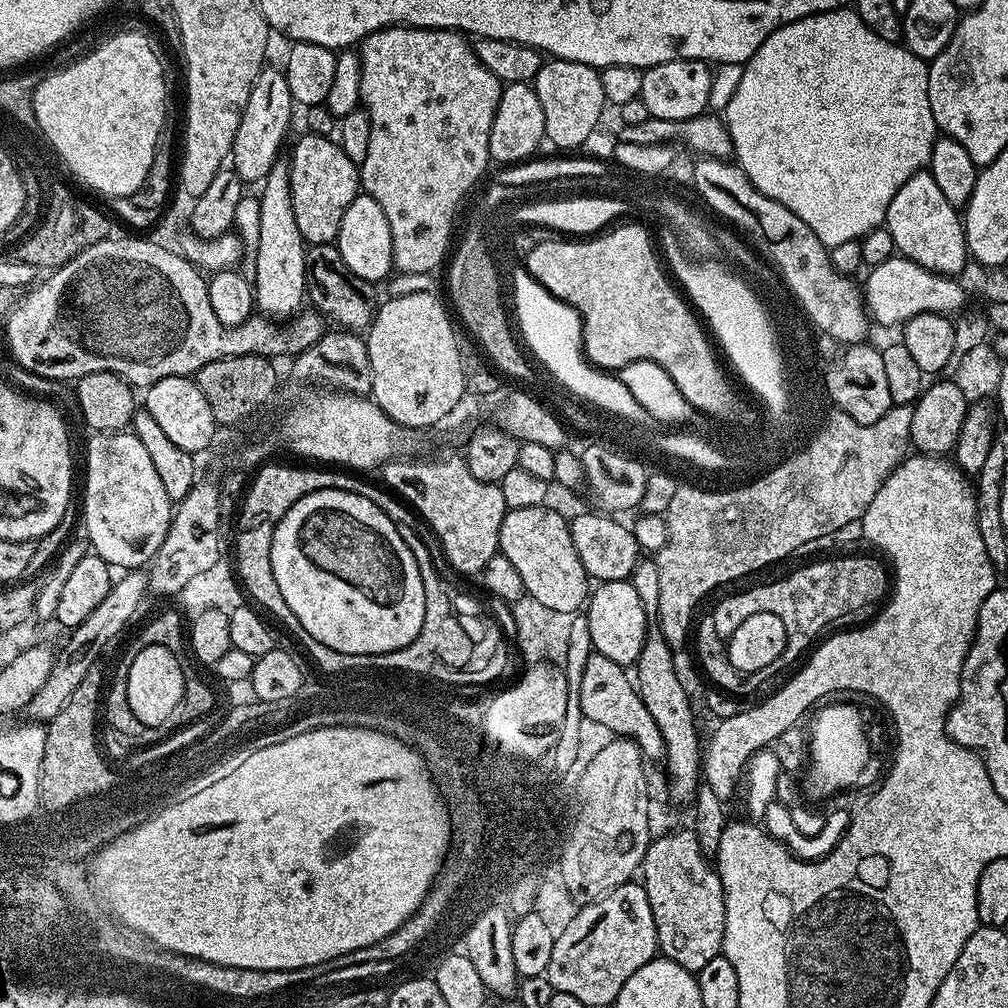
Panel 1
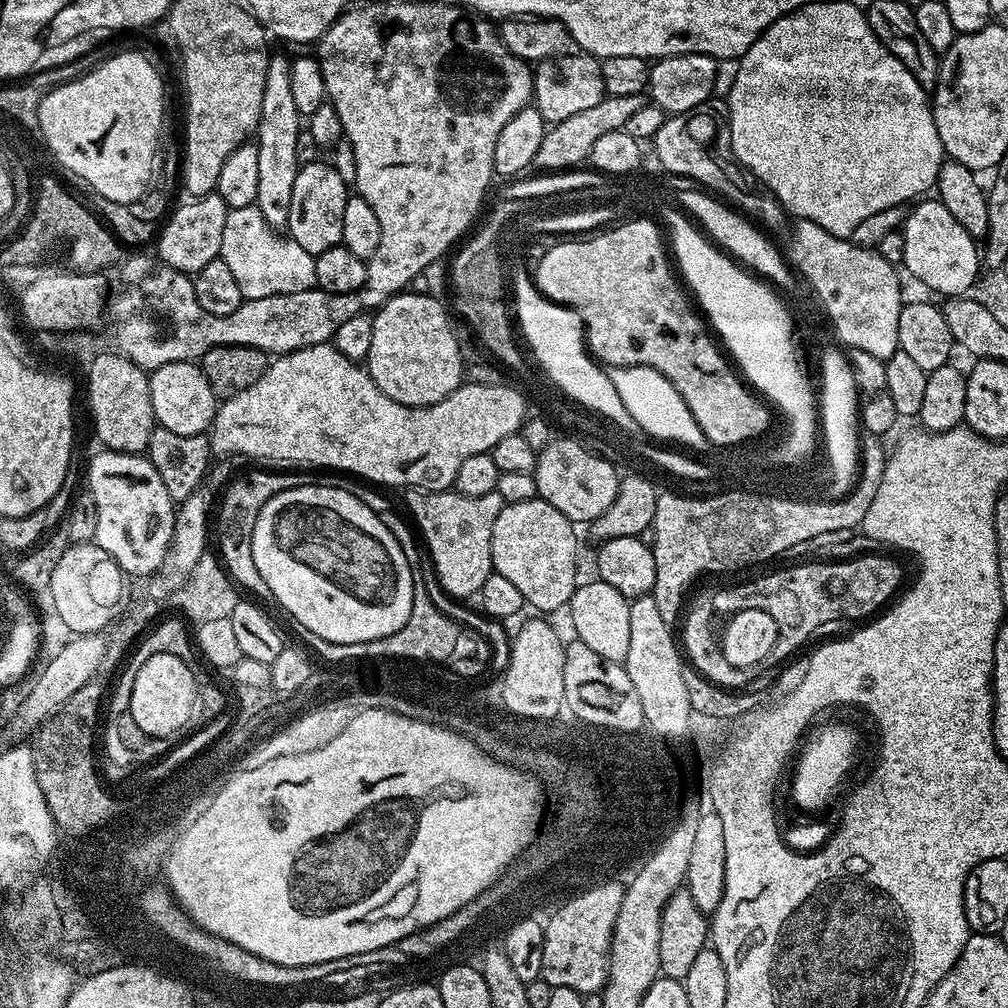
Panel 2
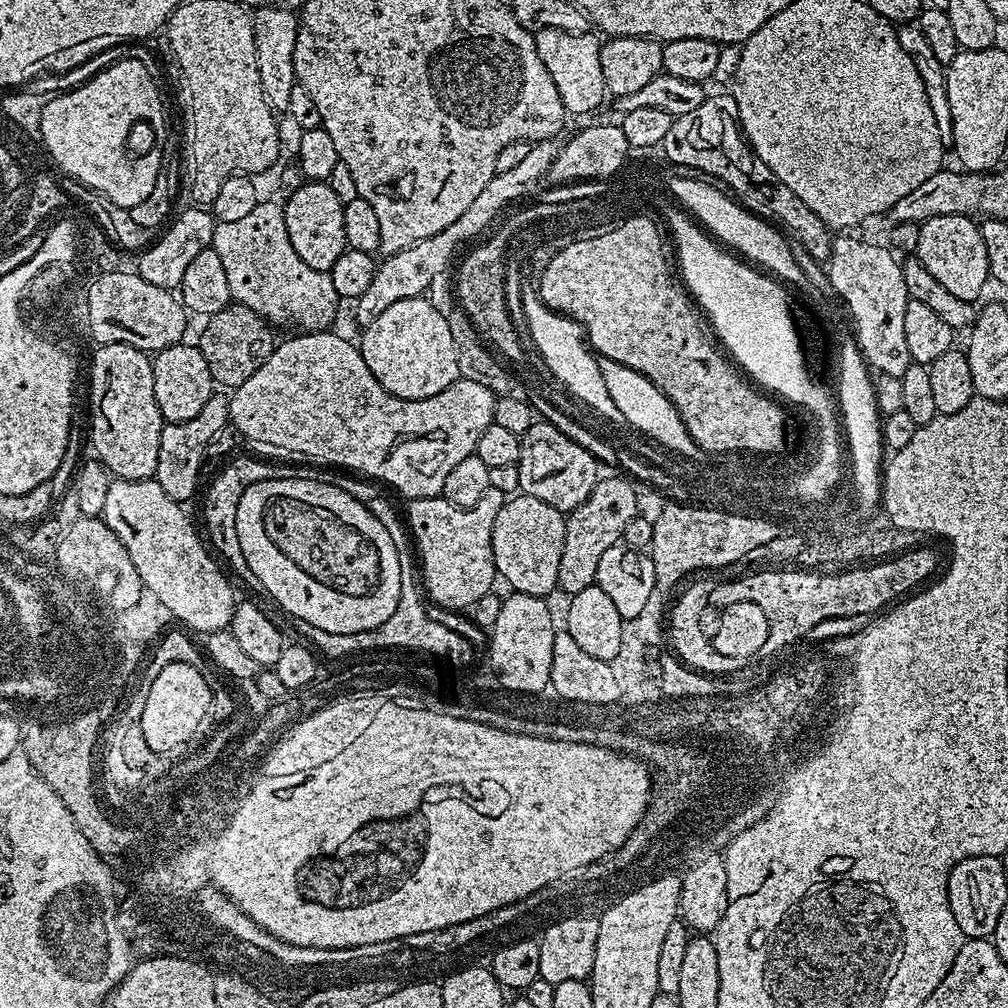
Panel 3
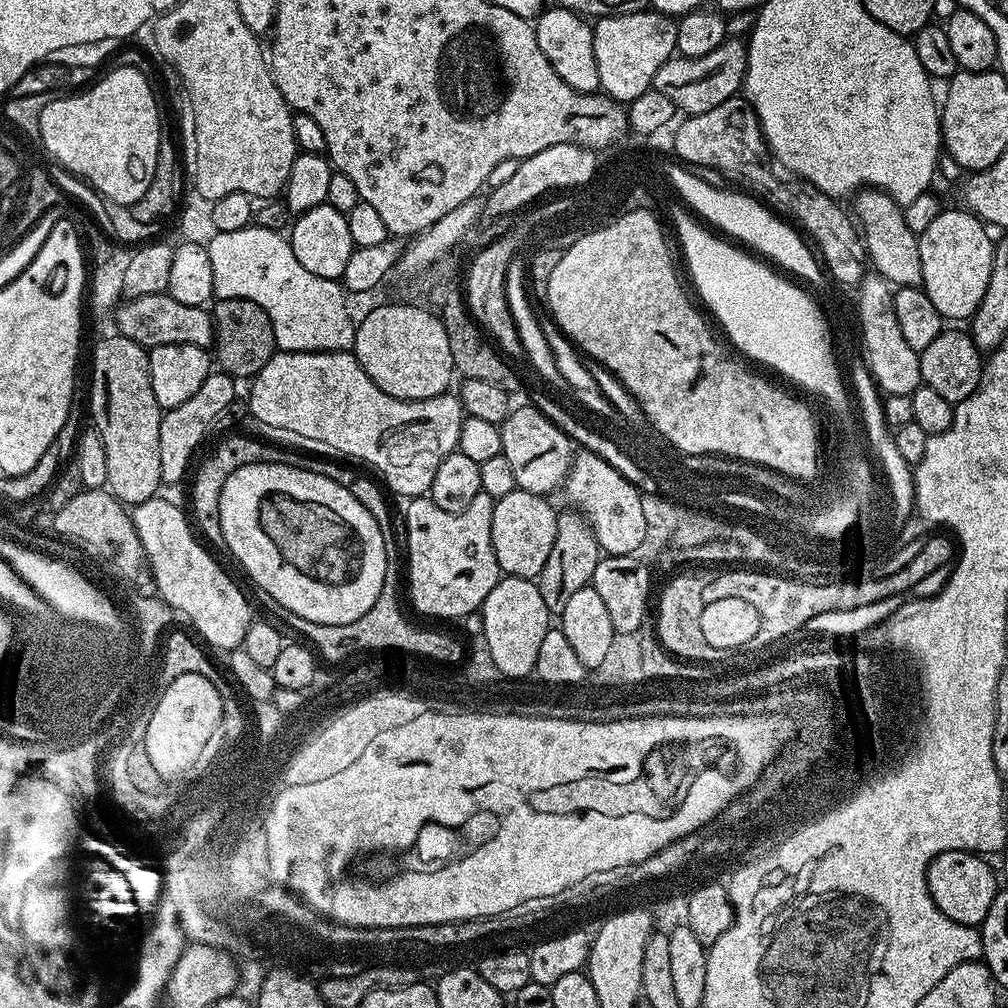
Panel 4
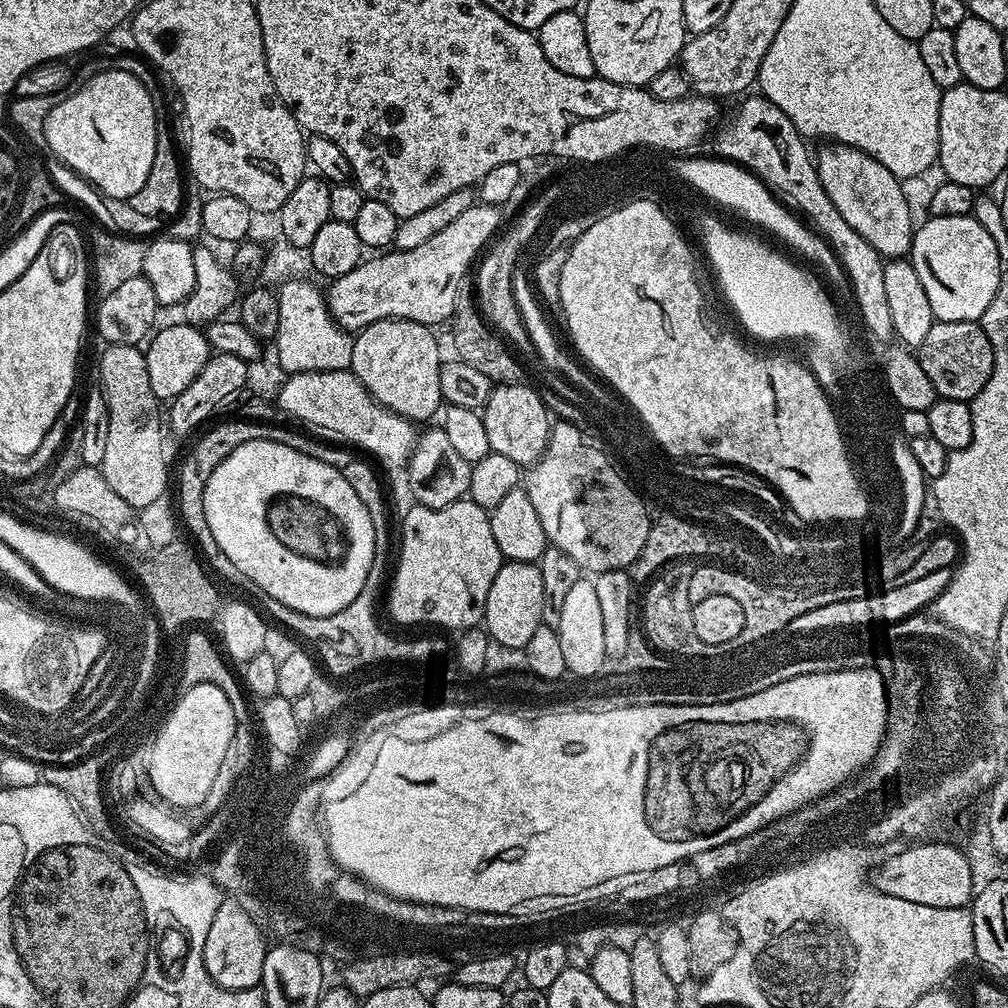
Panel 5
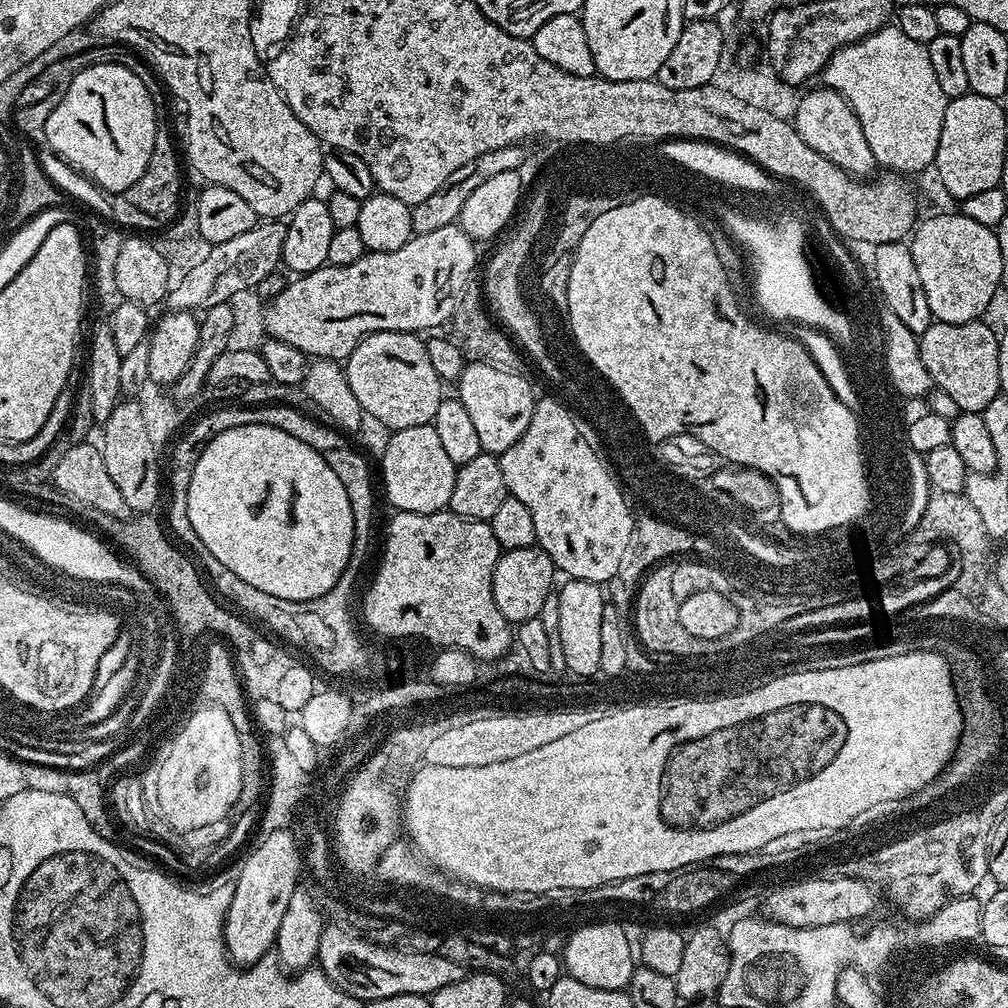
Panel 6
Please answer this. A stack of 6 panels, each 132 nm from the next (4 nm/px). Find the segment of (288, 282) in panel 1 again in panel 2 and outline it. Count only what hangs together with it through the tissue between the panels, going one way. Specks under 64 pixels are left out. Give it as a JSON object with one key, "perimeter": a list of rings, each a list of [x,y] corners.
{"perimeter":[[[273,55],[269,59],[260,121],[254,133],[254,143],[258,150],[258,194],[255,205],[258,210],[262,210],[262,218],[266,218],[268,225],[277,230],[288,227],[290,197],[294,190],[296,171],[300,168],[296,155],[302,117],[290,94],[291,65],[289,57]]]}

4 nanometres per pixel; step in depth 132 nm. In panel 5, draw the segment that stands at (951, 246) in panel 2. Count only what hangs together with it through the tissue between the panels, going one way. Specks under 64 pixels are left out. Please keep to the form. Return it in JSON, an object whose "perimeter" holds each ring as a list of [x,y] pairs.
{"perimeter":[[[975,215],[934,216],[912,233],[910,259],[926,290],[926,299],[937,321],[979,321],[994,299],[1002,275],[1000,248],[996,240],[975,220]]]}

